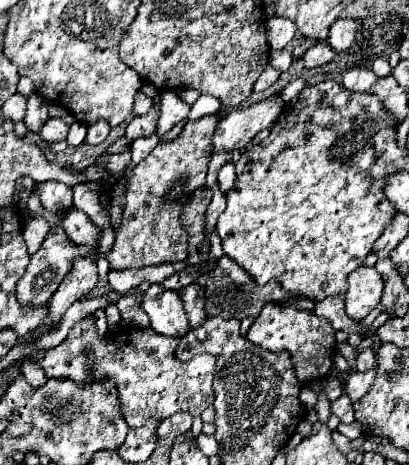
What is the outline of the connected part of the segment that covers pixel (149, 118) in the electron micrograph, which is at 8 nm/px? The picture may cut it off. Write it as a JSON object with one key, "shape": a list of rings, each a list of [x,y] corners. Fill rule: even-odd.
{"shape":[[[159,94],[155,96],[153,106],[151,106],[151,110],[147,114],[137,116],[137,118],[133,118],[127,124],[125,138],[127,140],[137,140],[137,138],[143,138],[143,136],[153,136],[155,134],[155,122],[157,120],[159,120]]]}

